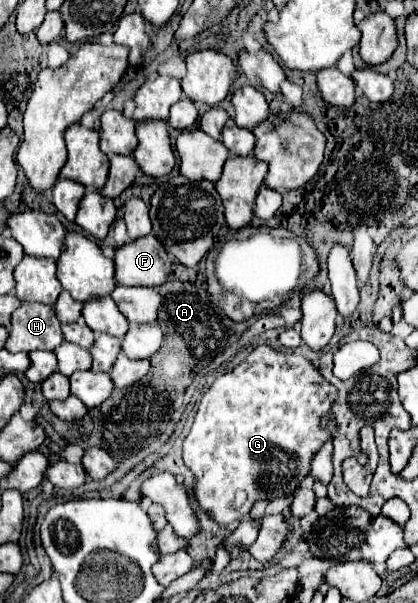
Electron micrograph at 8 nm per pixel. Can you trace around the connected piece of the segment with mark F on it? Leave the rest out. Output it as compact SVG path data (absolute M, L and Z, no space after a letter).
M153 235L139 237L131 243L121 245L115 251L115 279L117 285L143 285L159 287L167 281L171 271L171 261L167 251Z

